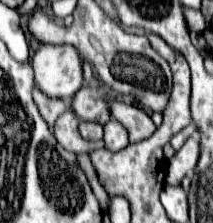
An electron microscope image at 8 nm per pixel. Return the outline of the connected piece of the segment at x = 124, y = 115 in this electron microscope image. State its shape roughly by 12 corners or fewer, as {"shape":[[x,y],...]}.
{"shape":[[108,101],[110,117],[122,123],[130,143],[148,139],[154,123],[140,107]]}

